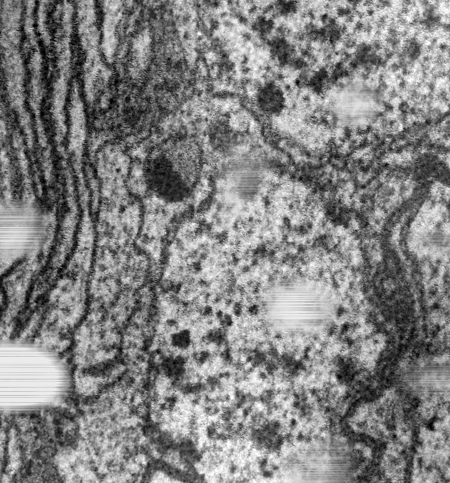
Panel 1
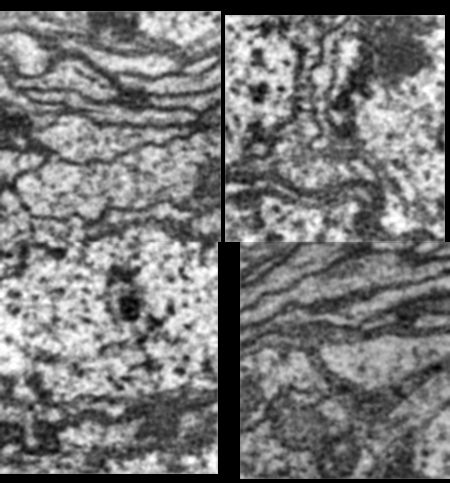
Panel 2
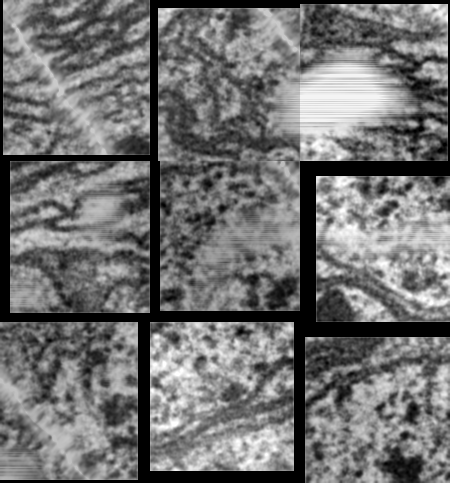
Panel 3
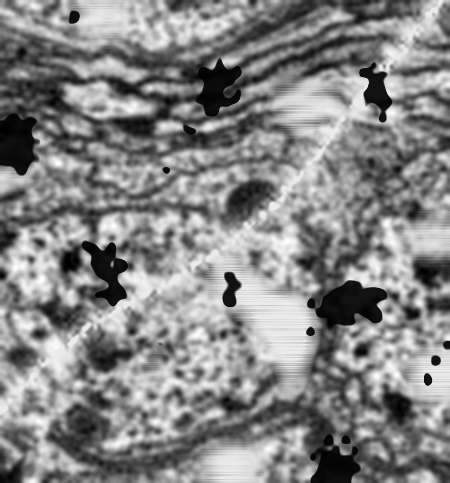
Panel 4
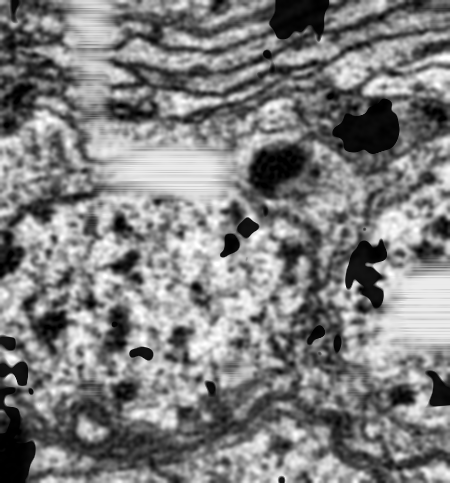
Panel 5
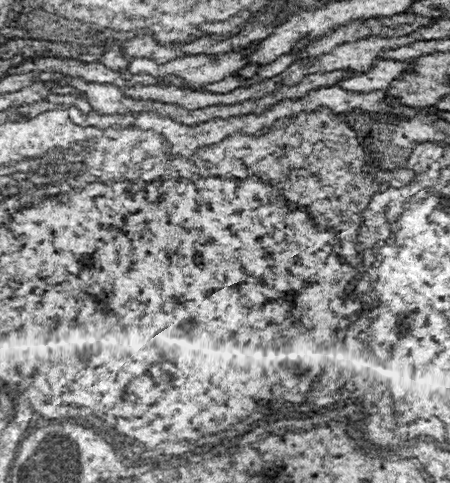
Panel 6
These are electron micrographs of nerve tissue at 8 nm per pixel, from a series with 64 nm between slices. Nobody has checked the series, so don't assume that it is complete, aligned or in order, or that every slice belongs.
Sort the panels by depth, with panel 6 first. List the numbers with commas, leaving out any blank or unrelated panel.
6, 3, 4, 5, 1, 2

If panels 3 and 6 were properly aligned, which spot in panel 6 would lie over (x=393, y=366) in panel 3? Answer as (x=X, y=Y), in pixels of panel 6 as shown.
(x=89, y=190)

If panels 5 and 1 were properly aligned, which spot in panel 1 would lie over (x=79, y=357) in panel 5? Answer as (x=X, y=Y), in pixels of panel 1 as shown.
(x=302, y=411)

